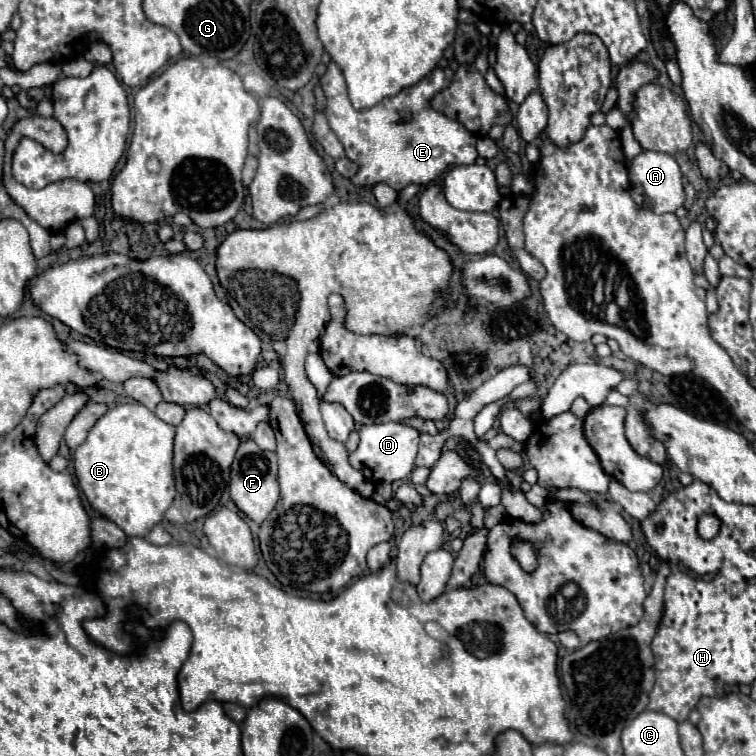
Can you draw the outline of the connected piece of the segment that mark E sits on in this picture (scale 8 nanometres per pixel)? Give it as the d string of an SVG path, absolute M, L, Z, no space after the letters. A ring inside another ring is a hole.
M333 62L327 64L325 76L321 76L321 86L327 96L325 116L331 130L341 140L345 156L359 166L357 174L351 178L353 184L375 186L379 182L385 182L399 192L407 184L429 186L449 166L473 164L477 160L477 138L463 124L449 120L429 108L429 100L441 88L445 88L451 78L453 72L449 68L435 68L421 82L407 90L401 90L393 98L385 98L379 106L355 110L347 98L347 86L339 66ZM383 104L393 104L393 110Z

